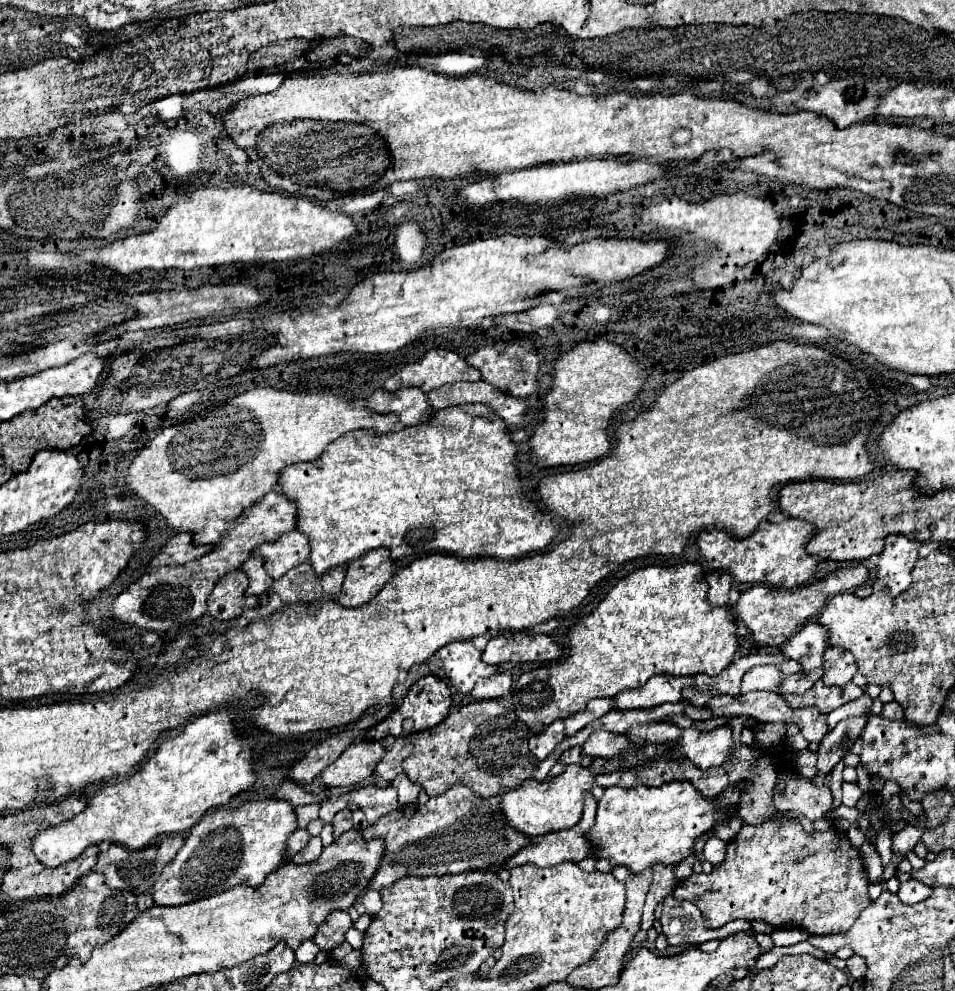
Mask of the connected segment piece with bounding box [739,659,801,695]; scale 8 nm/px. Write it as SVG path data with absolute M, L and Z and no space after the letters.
M787 659L779 667L777 665L757 665L751 667L741 681L739 695L745 695L749 691L777 691L777 683L781 683L787 675L799 673L799 663Z

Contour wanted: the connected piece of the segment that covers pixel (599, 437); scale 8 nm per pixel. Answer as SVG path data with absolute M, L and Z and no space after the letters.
M599 339L595 343L581 343L571 351L563 353L557 359L553 371L553 383L543 399L541 407L543 421L535 425L535 433L529 437L531 463L537 463L539 467L559 467L559 465L581 465L603 457L611 445L611 433L607 429L611 423L611 415L639 393L639 389L645 385L647 375L649 371L641 369L631 355L627 355L619 345L607 343L605 339Z

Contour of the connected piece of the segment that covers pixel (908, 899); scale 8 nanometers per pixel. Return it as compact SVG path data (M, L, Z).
M905 881L899 885L899 891L897 891L899 899L903 903L919 903L923 899L927 899L931 895L931 889L919 881Z

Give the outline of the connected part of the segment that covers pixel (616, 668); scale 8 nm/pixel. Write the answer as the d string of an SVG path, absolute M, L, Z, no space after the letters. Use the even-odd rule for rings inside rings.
M694 562L643 567L623 577L589 615L567 631L567 647L561 659L547 661L541 667L521 673L517 679L519 691L513 695L515 715L531 729L531 733L537 735L555 719L565 719L567 715L583 711L587 701L595 697L613 697L625 689L639 689L653 675L719 675L737 651L737 623L727 607L707 605L707 589L703 569Z

